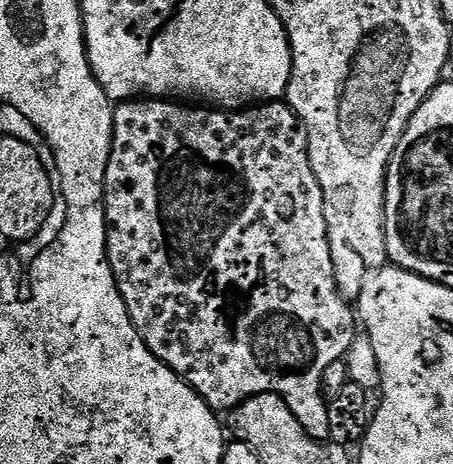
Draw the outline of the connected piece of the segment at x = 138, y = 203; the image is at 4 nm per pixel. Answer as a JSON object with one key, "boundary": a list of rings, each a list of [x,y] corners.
{"boundary":[[[133,99],[119,102],[112,110],[112,150],[110,159],[106,167],[106,179],[104,180],[104,222],[108,225],[108,238],[106,247],[108,248],[108,262],[112,268],[112,274],[116,280],[118,291],[126,303],[126,311],[146,347],[162,363],[166,363],[192,390],[194,390],[203,401],[208,404],[213,411],[231,411],[237,405],[247,401],[249,397],[258,393],[276,393],[294,411],[298,423],[319,441],[328,440],[330,435],[330,415],[328,414],[328,402],[324,400],[322,391],[322,375],[326,367],[335,361],[343,361],[348,353],[350,343],[358,335],[358,317],[353,306],[338,291],[338,283],[334,279],[334,259],[330,255],[330,239],[328,238],[328,228],[326,227],[326,211],[323,205],[322,187],[319,186],[318,179],[311,169],[310,155],[308,154],[308,132],[301,123],[299,115],[286,103],[261,103],[255,107],[249,107],[239,111],[221,111],[215,107],[193,107],[188,103],[177,103],[172,99]]]}

